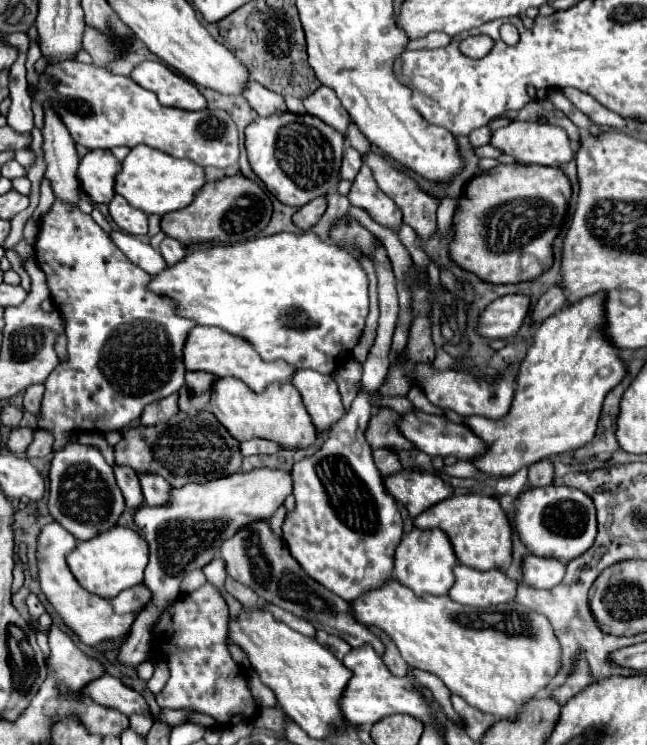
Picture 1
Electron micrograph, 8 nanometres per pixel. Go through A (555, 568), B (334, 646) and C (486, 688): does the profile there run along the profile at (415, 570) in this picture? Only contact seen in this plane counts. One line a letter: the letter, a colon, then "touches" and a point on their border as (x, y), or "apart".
A: apart
B: apart
C: touches (414, 591)

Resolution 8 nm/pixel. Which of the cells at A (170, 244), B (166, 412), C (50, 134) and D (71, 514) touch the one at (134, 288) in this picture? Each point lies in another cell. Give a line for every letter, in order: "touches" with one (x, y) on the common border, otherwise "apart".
A: apart
B: touches (155, 401)
C: touches (65, 201)
D: touches (62, 447)

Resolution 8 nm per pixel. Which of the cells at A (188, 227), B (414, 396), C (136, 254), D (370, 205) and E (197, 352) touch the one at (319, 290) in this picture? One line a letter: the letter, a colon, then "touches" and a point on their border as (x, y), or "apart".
A: touches (238, 242)
B: apart
C: touches (160, 271)
D: apart
E: touches (249, 343)

